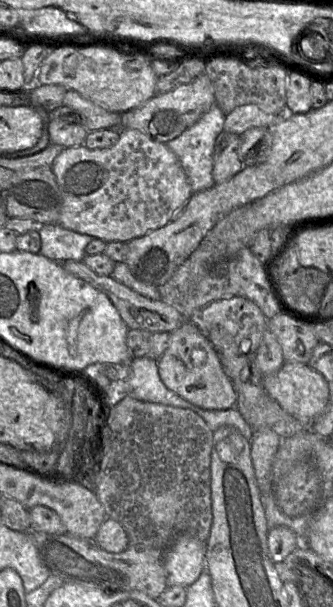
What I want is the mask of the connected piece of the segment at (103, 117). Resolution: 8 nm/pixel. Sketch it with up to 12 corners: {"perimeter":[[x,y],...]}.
{"perimeter":[[67,90],[63,106],[89,132],[120,128],[121,113],[107,111]]}

